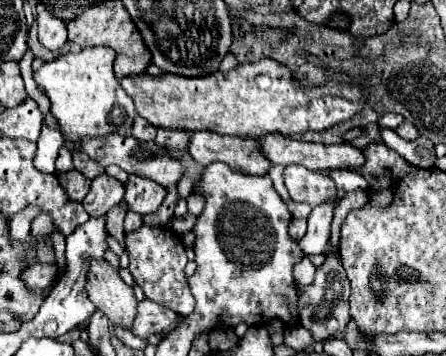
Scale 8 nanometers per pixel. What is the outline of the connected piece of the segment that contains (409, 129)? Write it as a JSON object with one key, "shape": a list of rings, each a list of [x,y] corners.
{"shape":[[[405,120],[400,124],[395,132],[403,139],[407,141],[415,140],[419,137],[419,131],[415,128],[415,125],[412,122]]]}

